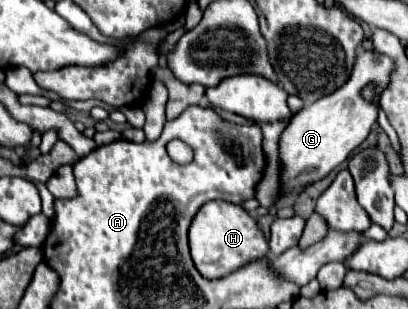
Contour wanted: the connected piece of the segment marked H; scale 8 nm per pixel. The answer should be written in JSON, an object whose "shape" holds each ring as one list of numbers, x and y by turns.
{"shape":[[210,201,200,207,190,225,190,253,196,269,208,279,220,279,252,259,268,255,268,241,256,219,242,207,228,201]]}

